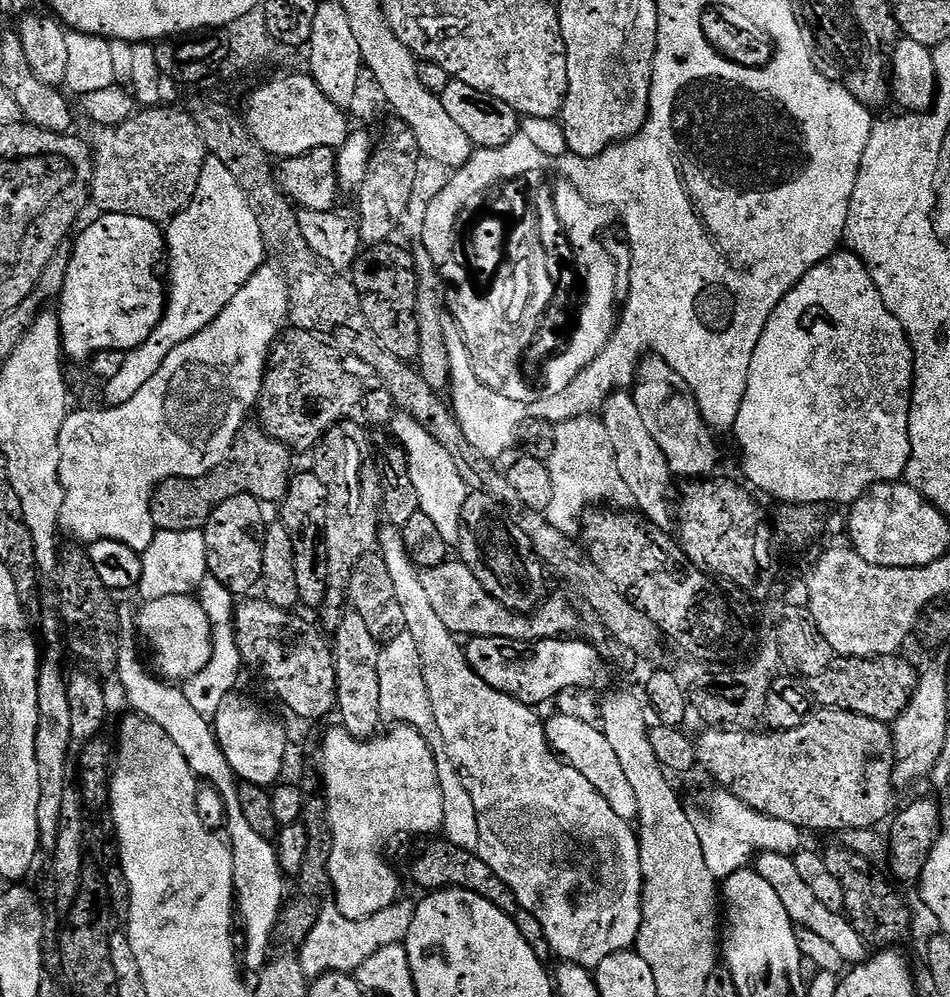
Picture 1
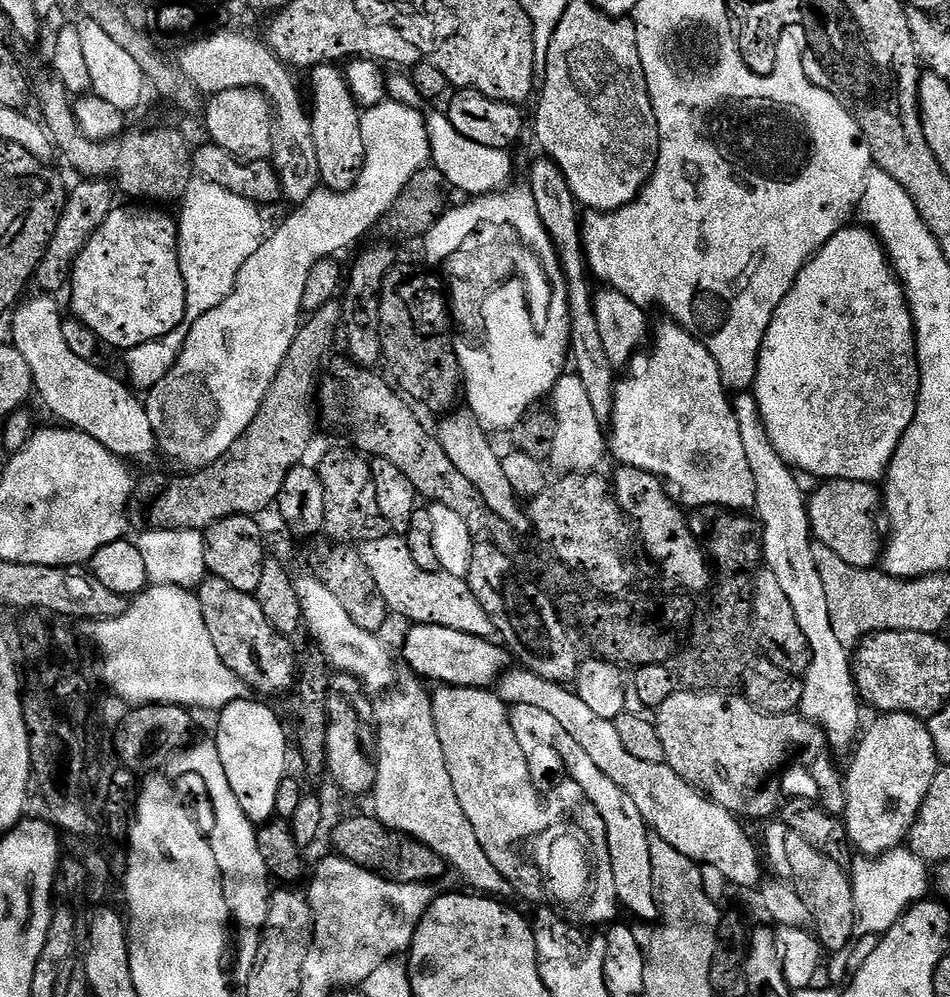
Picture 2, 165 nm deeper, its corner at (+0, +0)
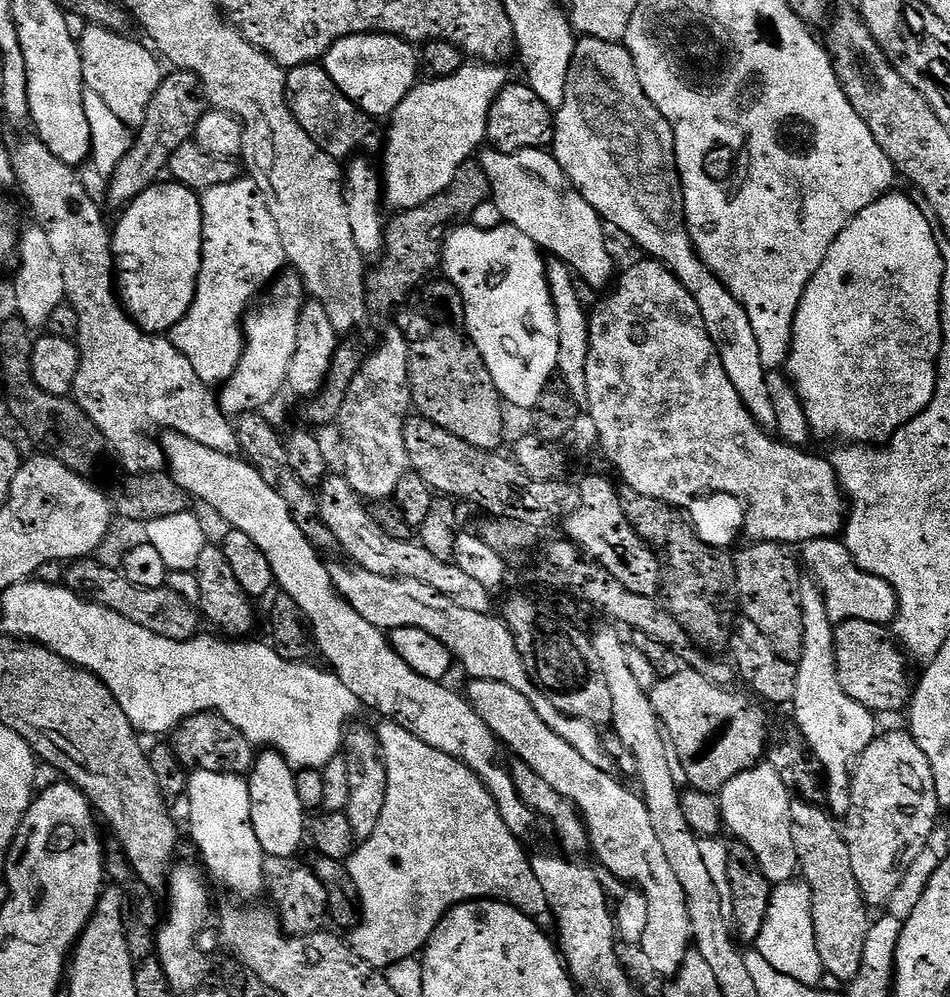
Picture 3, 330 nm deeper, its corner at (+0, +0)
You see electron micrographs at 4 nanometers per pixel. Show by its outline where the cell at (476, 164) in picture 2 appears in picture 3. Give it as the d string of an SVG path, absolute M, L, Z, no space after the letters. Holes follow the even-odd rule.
M542 148L517 152L487 151L479 153L478 162L492 183L490 199L501 211L503 223L522 230L539 249L562 261L590 287L607 289L613 283L618 267L608 253L605 221L601 220L594 206L582 198L551 151Z

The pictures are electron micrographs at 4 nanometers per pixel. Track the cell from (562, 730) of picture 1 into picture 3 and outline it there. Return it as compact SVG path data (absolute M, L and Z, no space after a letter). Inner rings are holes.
M472 680L469 685L466 699L478 718L482 718L495 734L497 741L507 751L509 748L517 761L538 774L558 795L576 805L587 828L591 851L596 851L605 870L613 872L620 880L629 880L632 883L629 885L635 886L646 898L646 930L640 939L639 951L644 951L649 966L658 975L663 978L675 976L694 940L690 914L687 912L686 894L654 834L654 825L643 799L626 785L619 784L612 772L590 766L590 762L586 762L586 758L582 758L566 738L558 738L558 734L538 718L538 712L530 706L526 694L518 694L518 690L506 686L506 682Z

